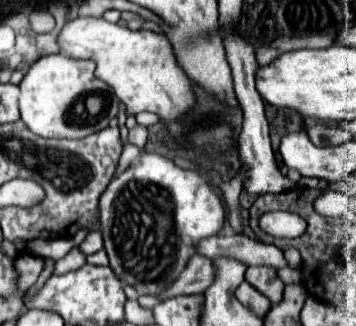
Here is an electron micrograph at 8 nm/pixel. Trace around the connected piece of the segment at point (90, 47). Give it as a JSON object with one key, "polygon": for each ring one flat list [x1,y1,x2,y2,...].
{"polygon":[[77,17,63,25,57,35,61,53,73,59,91,59,97,63,95,75,105,81,127,105,127,113,157,113,163,121,179,121,197,103,191,81,177,65,175,53,165,35,153,31,131,31,101,17]]}

